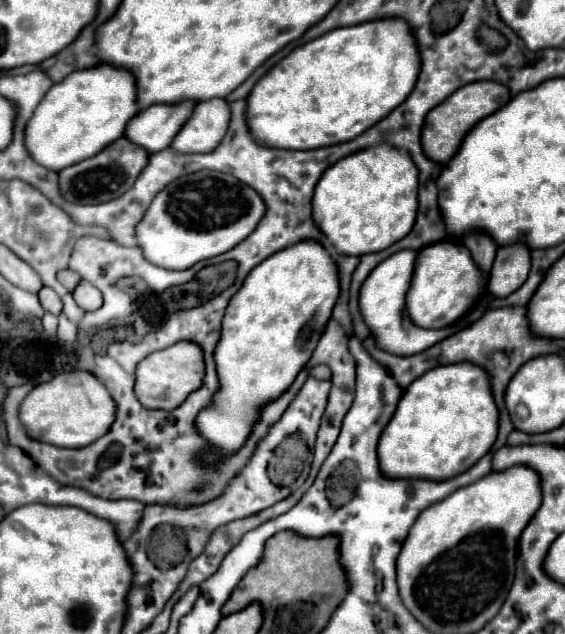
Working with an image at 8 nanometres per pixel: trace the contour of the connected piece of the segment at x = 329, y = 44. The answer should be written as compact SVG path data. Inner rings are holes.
M399 17L365 21L333 29L321 39L297 47L257 81L247 97L247 123L261 145L277 149L317 149L355 139L391 109L399 107L413 91L421 71L421 55L411 25Z

